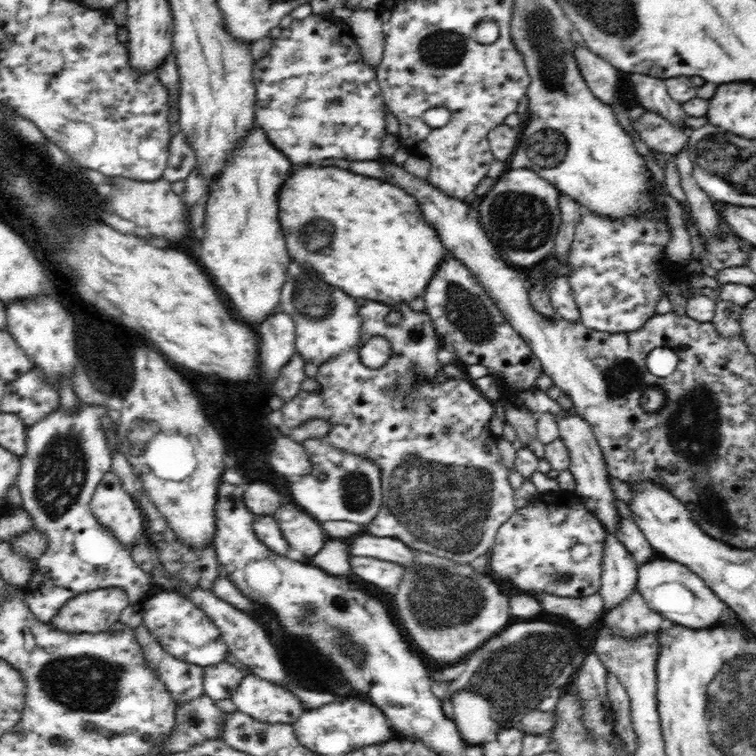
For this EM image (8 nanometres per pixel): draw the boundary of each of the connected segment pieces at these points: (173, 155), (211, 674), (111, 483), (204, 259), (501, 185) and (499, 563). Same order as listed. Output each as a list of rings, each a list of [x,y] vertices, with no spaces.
[[[174,128],[169,146],[169,159],[163,178],[170,182],[184,180],[195,168],[195,162],[195,152],[186,142],[184,133],[178,128]]]
[[[230,663],[203,667],[203,687],[205,694],[212,700],[230,699],[245,677],[240,669]]]
[[[111,470],[106,472],[100,480],[100,484],[94,490],[91,498],[91,511],[94,513],[94,518],[106,528],[109,528],[114,536],[128,549],[143,537],[144,522],[138,507],[134,504],[132,497],[122,487],[122,481]]]
[[[252,126],[248,134],[238,142],[232,156],[226,160],[222,172],[209,183],[208,198],[203,222],[204,236],[201,238],[198,260],[204,264],[212,280],[228,300],[232,312],[242,322],[256,328],[264,318],[280,310],[281,291],[286,283],[290,256],[286,252],[284,234],[278,224],[278,190],[292,172],[292,162],[280,152],[259,126]]]
[[[510,166],[483,196],[478,209],[480,224],[510,265],[528,270],[552,254],[562,220],[559,194],[559,190],[536,171]]]
[[[576,492],[537,493],[530,502],[518,504],[514,514],[500,525],[489,554],[487,572],[494,572],[494,576],[506,578],[516,588],[532,594],[546,593],[568,598],[592,596],[601,589],[604,542],[604,525],[584,506]]]

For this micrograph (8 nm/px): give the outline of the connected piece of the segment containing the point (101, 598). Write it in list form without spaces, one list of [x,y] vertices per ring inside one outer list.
[[[124,589],[92,590],[71,598],[50,623],[59,631],[96,634],[113,628],[128,605]]]

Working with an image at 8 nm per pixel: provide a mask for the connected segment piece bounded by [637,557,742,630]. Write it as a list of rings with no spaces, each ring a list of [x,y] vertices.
[[[660,557],[638,565],[637,590],[646,604],[666,619],[667,624],[682,625],[692,630],[708,630],[722,623],[742,623],[739,615],[706,586],[703,578],[680,562]]]

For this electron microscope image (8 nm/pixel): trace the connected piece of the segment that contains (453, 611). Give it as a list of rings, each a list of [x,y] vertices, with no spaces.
[[[416,551],[413,563],[401,567],[405,573],[394,598],[398,618],[410,642],[434,662],[444,666],[458,664],[510,625],[512,614],[508,596],[500,592],[500,586],[492,582],[492,578],[478,574],[473,564],[460,564]]]

